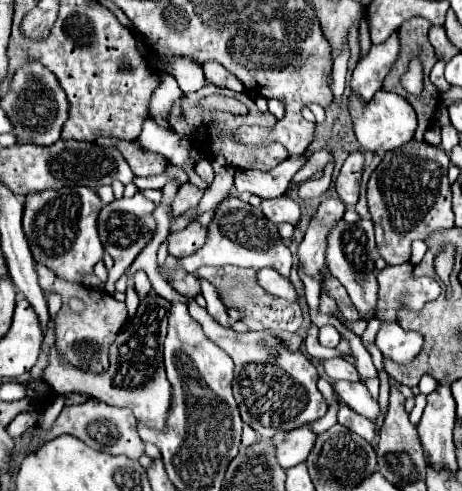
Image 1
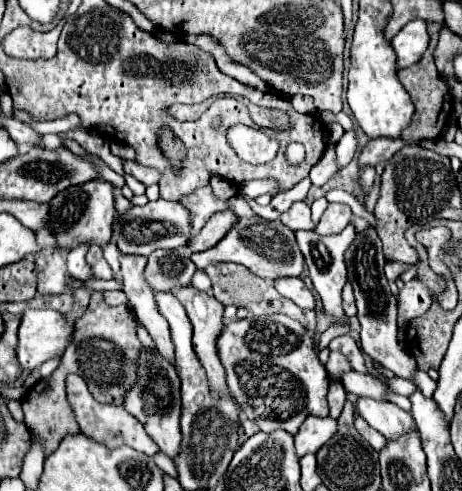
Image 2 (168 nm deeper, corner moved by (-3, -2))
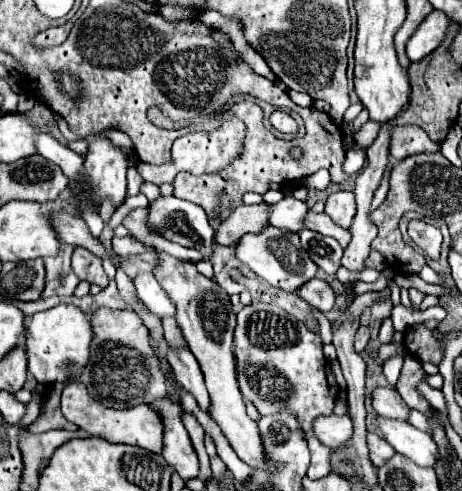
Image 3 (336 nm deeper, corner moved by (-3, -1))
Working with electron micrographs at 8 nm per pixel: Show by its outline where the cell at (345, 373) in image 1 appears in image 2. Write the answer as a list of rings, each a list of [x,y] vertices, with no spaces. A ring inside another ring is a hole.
[[[346,371],[346,373],[342,373],[340,383],[344,385],[344,389],[348,393],[364,395],[364,397],[372,397],[372,399],[384,399],[384,385],[372,375],[364,375],[358,371]]]

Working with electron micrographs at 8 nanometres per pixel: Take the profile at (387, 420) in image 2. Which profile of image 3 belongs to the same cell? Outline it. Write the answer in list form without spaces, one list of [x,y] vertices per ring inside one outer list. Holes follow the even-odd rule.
[[[378,418],[378,422],[384,438],[398,454],[410,458],[412,462],[424,468],[436,466],[436,462],[440,460],[440,452],[436,442],[426,432],[420,432],[412,424],[400,420]]]

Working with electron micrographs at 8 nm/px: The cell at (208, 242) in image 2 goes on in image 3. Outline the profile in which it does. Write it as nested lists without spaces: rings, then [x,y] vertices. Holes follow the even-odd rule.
[[[240,204],[224,222],[216,226],[216,244],[234,246],[244,234],[258,234],[268,224],[268,204]]]

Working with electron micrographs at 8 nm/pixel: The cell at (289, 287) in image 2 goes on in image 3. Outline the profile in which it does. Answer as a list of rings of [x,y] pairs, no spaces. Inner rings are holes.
[[[314,278],[312,282],[306,282],[298,290],[298,296],[302,300],[306,300],[310,306],[314,306],[320,312],[324,312],[324,314],[334,308],[334,298],[336,298],[332,286],[326,280],[320,280],[320,278]]]

